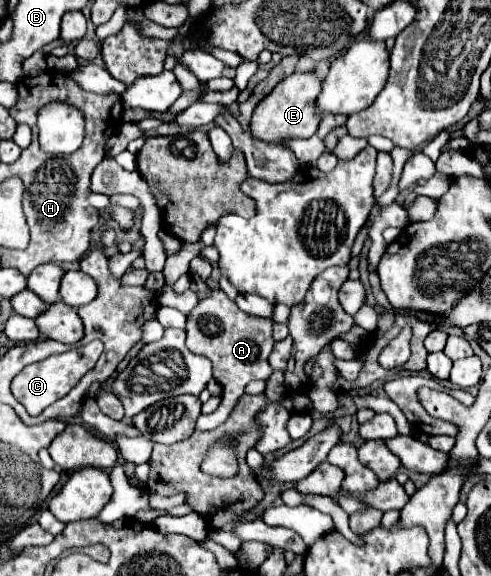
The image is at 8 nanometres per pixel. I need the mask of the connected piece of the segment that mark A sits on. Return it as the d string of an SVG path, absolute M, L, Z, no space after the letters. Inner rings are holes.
M213 289L205 299L197 303L197 307L187 315L187 347L199 355L205 355L213 363L213 377L223 387L223 399L215 413L199 415L197 427L199 431L209 431L219 427L229 413L233 411L237 399L245 393L249 381L263 379L267 381L273 373L267 357L275 345L273 341L273 321L265 317L255 317L237 307L221 289Z

